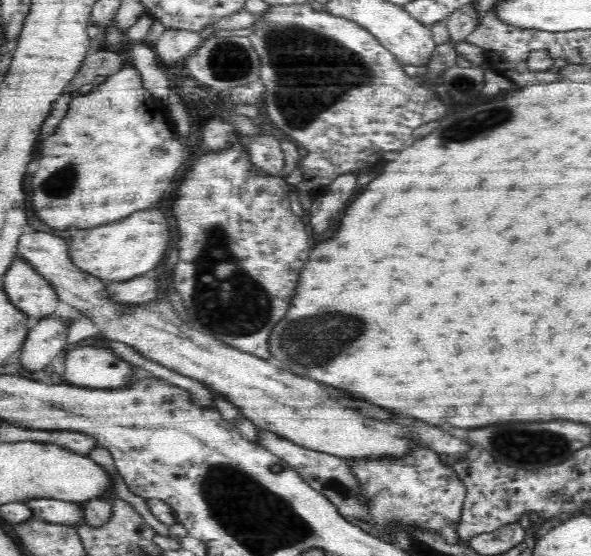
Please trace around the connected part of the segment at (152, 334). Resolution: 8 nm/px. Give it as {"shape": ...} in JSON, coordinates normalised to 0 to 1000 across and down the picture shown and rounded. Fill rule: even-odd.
{"shape":[[[59,417],[56,423],[36,423],[27,462],[49,471],[93,518],[100,541],[115,545],[149,570],[173,603],[220,621],[242,642],[338,685],[360,707],[372,709],[399,728],[406,745],[423,754],[435,770],[467,779],[499,800],[587,827],[682,824],[706,800],[723,804],[743,818],[763,818],[780,827],[797,808],[794,793],[773,790],[743,768],[712,768],[706,761],[655,761],[580,732],[560,714],[560,696],[547,696],[526,682],[475,667],[475,660],[462,660],[469,653],[460,646],[445,646],[386,622],[325,590],[293,558],[286,534],[223,550],[188,540],[178,518],[181,505],[157,498],[124,475],[107,419]]]}

